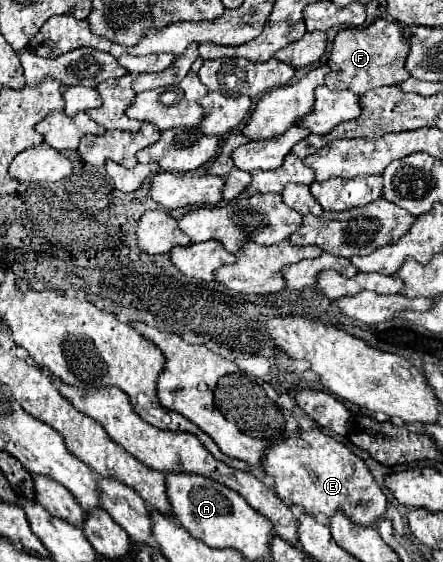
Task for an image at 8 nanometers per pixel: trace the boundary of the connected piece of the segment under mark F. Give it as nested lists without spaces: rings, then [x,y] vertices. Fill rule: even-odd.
[[[376,19],[368,27],[352,27],[352,29],[340,29],[332,53],[328,57],[330,73],[326,75],[326,87],[332,91],[354,91],[358,95],[364,95],[366,91],[384,87],[384,85],[396,85],[410,77],[406,71],[406,57],[410,53],[410,41],[408,33],[400,23]]]

